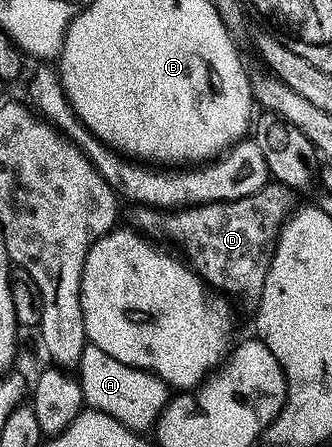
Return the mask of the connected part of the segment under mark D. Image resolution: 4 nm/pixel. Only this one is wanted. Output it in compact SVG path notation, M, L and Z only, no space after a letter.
M270 183L264 185L259 191L255 191L255 195L247 195L247 199L216 201L207 205L191 205L172 211L162 211L152 207L137 207L132 210L134 212L132 224L142 234L162 233L167 240L174 241L182 249L180 252L189 268L205 282L206 286L213 288L214 285L217 288L214 290L220 291L230 298L242 297L245 301L256 302L263 291L263 283L267 279L267 271L281 234L281 228L285 226L291 210L294 208L293 197L294 194L285 185Z

